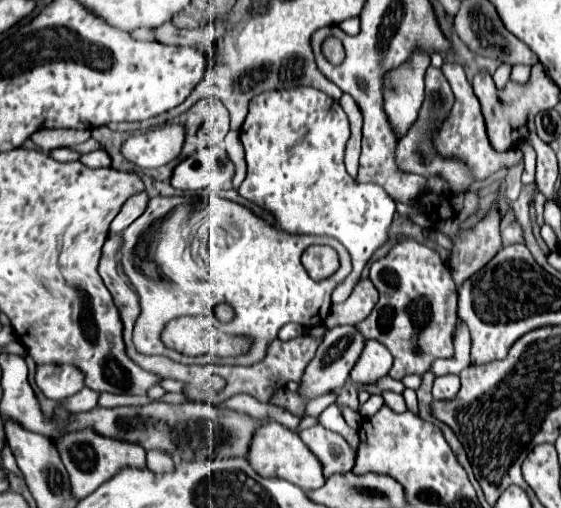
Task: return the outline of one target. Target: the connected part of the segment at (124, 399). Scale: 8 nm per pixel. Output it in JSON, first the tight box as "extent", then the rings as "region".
{"extent":[98,394,148,408],"region":[[[100,394],[98,406],[104,408],[116,408],[116,406],[138,406],[138,404],[148,404],[148,396],[130,396],[130,394]]]}

